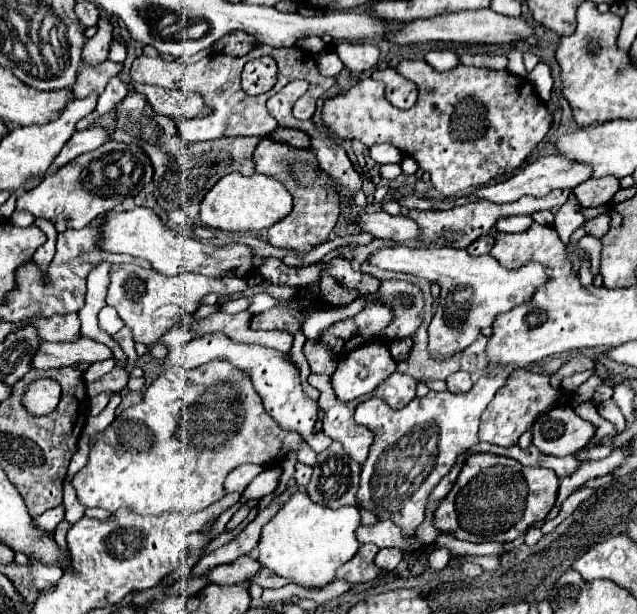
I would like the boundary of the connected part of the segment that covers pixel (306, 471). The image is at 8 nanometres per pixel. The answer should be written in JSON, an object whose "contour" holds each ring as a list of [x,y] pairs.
{"contour":[[[298,462],[296,464],[296,486],[298,488],[306,488],[308,482],[310,482],[310,478],[312,478],[312,468]]]}

